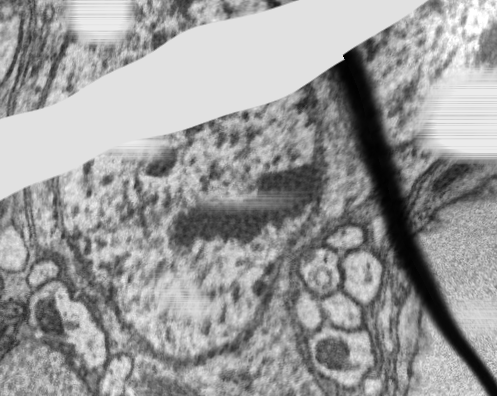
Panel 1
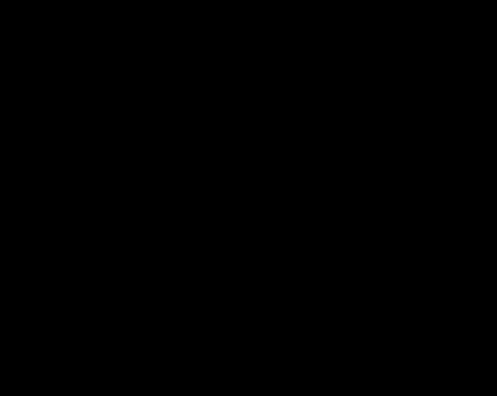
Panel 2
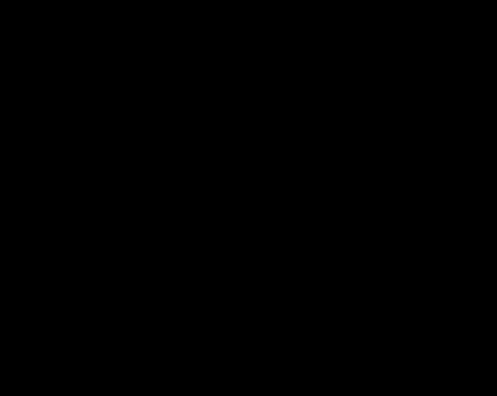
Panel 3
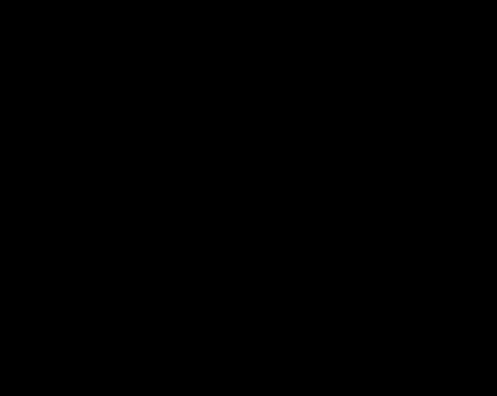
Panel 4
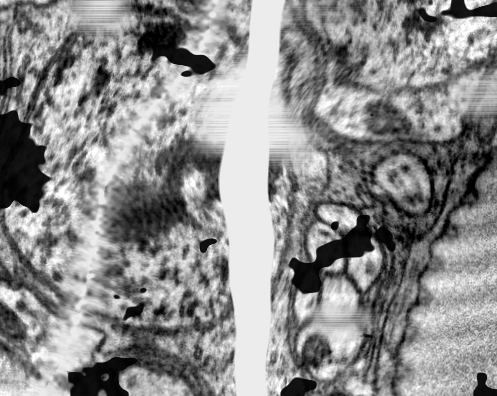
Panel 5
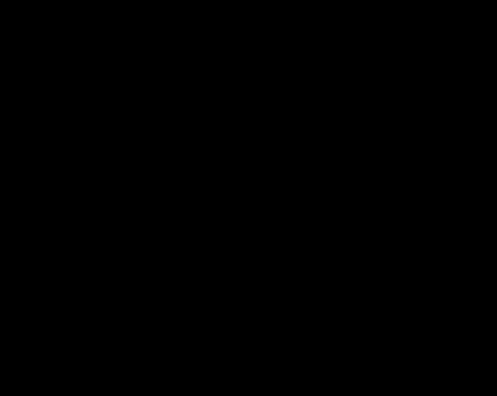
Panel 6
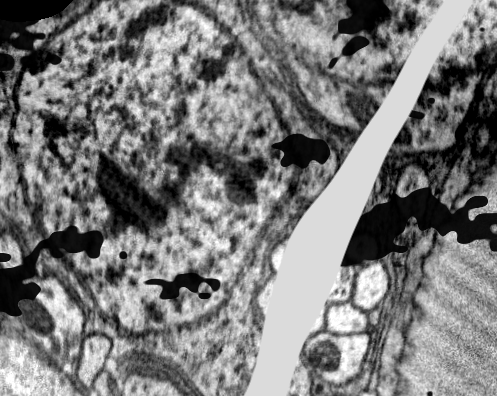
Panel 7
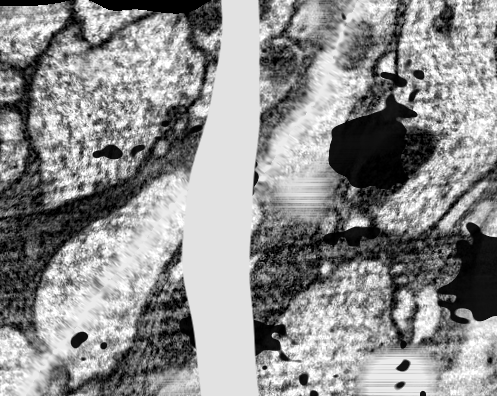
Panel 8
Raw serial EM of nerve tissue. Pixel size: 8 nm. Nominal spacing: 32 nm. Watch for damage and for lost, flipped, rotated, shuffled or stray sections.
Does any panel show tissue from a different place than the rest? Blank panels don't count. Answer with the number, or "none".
8

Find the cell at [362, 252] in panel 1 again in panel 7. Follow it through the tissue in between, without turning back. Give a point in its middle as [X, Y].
[372, 284]

